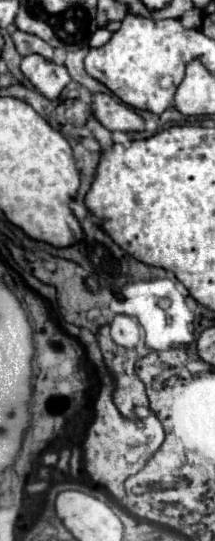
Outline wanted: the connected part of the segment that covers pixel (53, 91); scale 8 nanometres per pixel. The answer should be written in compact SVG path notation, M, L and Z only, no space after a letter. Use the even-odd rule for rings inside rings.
M26 55L22 57L20 69L24 77L46 97L56 99L62 89L70 83L68 69L64 65L58 65L56 61L48 61L42 55Z

